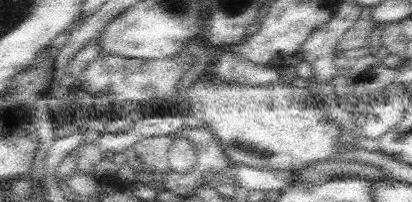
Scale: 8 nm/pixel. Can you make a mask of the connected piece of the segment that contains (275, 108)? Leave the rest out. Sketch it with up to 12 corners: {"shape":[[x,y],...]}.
{"shape":[[280,79],[188,93],[234,167],[300,173],[339,153],[315,91]]}

